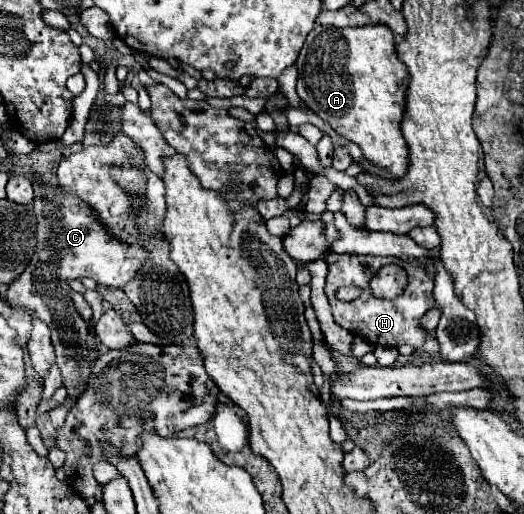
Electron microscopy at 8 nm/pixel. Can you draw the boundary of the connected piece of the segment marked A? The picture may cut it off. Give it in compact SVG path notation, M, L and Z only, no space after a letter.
M384 24L352 26L338 32L320 32L316 26L300 50L298 96L340 136L356 142L368 162L386 168L394 178L404 176L408 168L408 148L400 132L406 84L406 66L398 62L394 34Z

